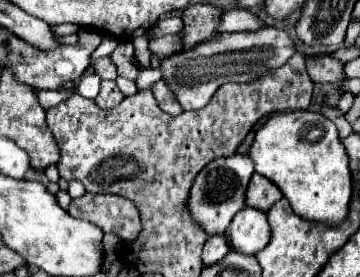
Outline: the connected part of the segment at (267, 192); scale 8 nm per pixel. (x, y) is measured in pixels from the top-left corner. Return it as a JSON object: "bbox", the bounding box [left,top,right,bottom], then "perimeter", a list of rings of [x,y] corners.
{"bbox":[246,174,282,212],"perimeter":[[[260,174],[252,176],[248,190],[246,190],[246,206],[268,212],[270,206],[278,202],[280,198],[282,198],[282,192],[268,178],[262,178]]]}

